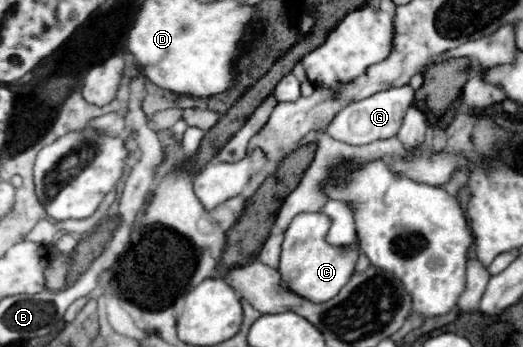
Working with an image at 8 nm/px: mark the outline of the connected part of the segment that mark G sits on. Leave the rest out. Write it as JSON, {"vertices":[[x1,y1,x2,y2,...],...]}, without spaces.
{"vertices":[[401,86,401,88,389,88,385,92,377,92,359,102,351,102,333,118,327,132,335,140,341,140,345,144,369,144,379,138,391,138,399,132,403,116,405,116,405,108,409,108,414,96,415,90,411,86]]}

